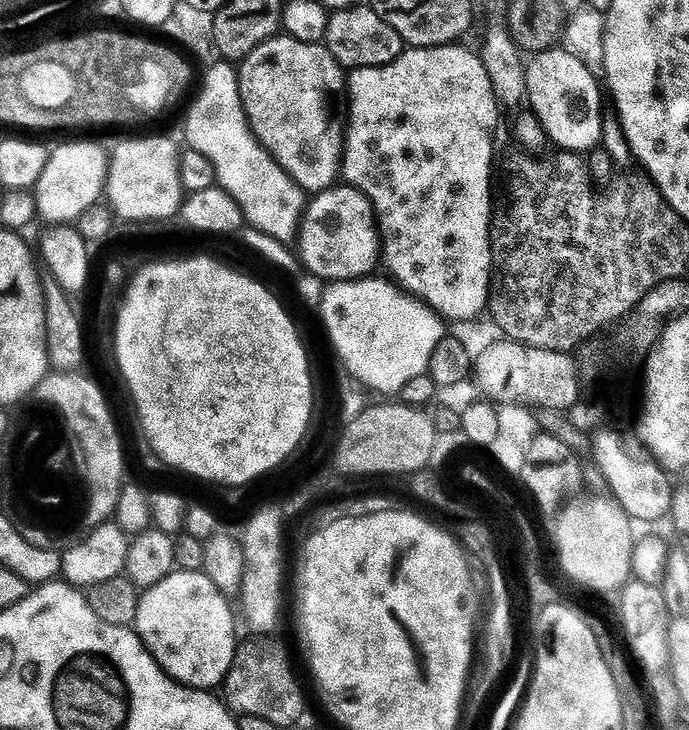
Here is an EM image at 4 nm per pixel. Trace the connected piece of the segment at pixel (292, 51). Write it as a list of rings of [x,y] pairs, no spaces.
[[[277,34],[254,50],[239,65],[240,97],[248,124],[260,145],[276,159],[292,181],[305,193],[319,194],[337,187],[342,176],[342,157],[345,155],[346,132],[336,121],[336,108],[332,103],[336,95],[346,88],[346,72],[323,43],[307,44],[287,34]]]

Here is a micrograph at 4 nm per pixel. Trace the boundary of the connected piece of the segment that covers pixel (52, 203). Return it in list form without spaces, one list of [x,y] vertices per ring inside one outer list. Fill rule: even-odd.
[[[70,142],[50,153],[49,162],[34,191],[37,198],[38,216],[49,225],[62,226],[75,223],[90,206],[99,203],[108,188],[111,157],[98,144]],[[102,195],[102,196],[101,196]]]

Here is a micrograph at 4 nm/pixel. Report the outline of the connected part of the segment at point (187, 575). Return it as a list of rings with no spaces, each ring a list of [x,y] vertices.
[[[173,571],[171,576],[158,582],[141,595],[134,631],[161,668],[178,684],[197,690],[216,690],[223,685],[236,657],[236,620],[232,617],[229,597],[218,590],[216,583],[203,571]]]

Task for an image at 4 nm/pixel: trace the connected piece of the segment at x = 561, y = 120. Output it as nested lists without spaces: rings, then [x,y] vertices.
[[[562,47],[535,53],[527,63],[526,98],[531,108],[547,131],[549,141],[559,149],[581,154],[596,147],[602,141],[602,106],[604,95],[599,77],[584,65],[584,62],[568,54]]]

